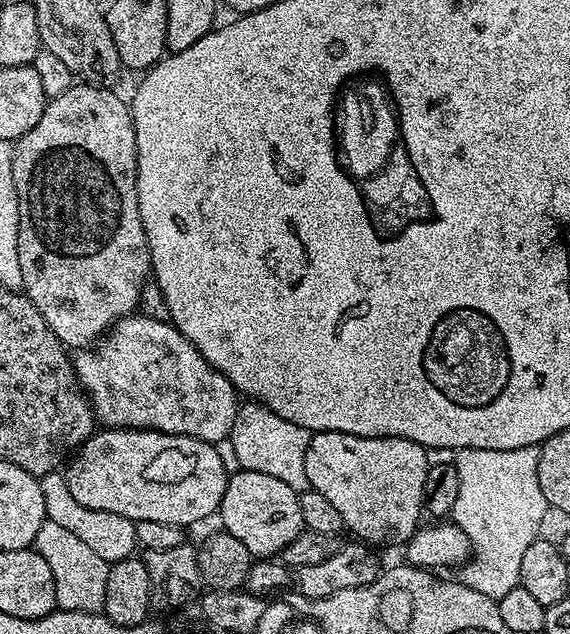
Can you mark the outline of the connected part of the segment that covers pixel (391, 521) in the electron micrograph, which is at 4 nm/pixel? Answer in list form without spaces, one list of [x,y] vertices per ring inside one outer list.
[[[318,431],[307,445],[307,481],[343,516],[345,531],[374,548],[404,545],[422,522],[430,452],[415,441]]]

